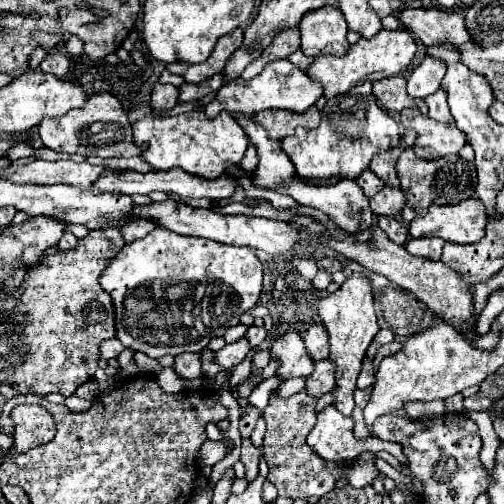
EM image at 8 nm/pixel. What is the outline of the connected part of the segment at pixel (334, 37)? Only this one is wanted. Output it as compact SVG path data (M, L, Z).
M323 6L309 10L301 22L301 52L305 56L343 56L349 50L347 22L339 8Z

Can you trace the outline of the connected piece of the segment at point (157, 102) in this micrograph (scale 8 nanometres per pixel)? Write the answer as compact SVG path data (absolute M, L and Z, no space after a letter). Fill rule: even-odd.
M155 84L153 94L151 94L151 106L157 110L169 110L177 104L179 90L173 84Z

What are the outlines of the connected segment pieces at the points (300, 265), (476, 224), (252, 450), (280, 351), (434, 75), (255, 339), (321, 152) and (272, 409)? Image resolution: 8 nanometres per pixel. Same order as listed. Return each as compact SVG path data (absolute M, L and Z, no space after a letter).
M285 254L285 258L289 258L295 264L296 270L304 279L312 281L318 271L315 258L297 258L293 254Z
M467 198L457 204L429 206L429 212L411 220L409 234L413 238L439 236L455 244L475 244L485 236L487 212L479 198Z
M243 440L241 444L241 462L245 464L247 480L253 482L259 476L259 450L251 444L251 440Z
M297 332L279 336L271 346L271 356L277 356L281 360L277 374L285 380L293 376L309 376L315 368L315 360L309 356L303 336Z
M425 54L421 64L409 76L407 92L413 98L425 98L441 86L443 76L445 76L445 62L441 58L433 58L433 56Z
M249 326L249 330L247 330L247 338L251 340L251 344L253 346L259 346L263 340L265 340L265 336L267 336L267 330L265 330L265 326Z
M361 82L355 84L345 94L339 94L327 100L321 112L321 124L315 130L297 128L293 136L281 140L281 148L295 164L295 170L301 178L351 178L355 180L363 170L369 168L371 156L385 152L391 146L399 144L399 126L397 122L373 100L373 84Z
M301 390L299 394L293 394L289 398L279 398L275 392L269 396L269 404L263 410L263 418L267 424L265 432L265 460L269 464L269 476L267 480L277 488L279 496L299 500L299 498L321 498L323 494L335 490L335 484L339 480L347 480L349 486L353 488L363 488L369 486L375 478L379 478L379 470L375 466L375 456L365 452L359 454L353 460L343 460L343 462L329 462L321 458L309 444L307 444L307 434L317 422L317 396L305 394Z

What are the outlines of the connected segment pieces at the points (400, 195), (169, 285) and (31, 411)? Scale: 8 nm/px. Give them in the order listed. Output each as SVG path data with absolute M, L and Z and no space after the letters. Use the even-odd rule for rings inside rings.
M385 186L371 198L371 210L375 216L397 216L407 202L407 192L401 186Z
M155 228L145 238L125 244L115 254L99 278L101 288L111 296L115 306L117 338L125 348L145 352L151 358L165 354L201 352L211 338L223 336L239 324L243 312L251 310L263 288L263 266L253 250L219 244L205 238L173 234L167 228Z
M17 406L11 414L15 424L13 434L13 450L25 452L33 446L39 446L53 438L53 418L41 410L41 406Z

